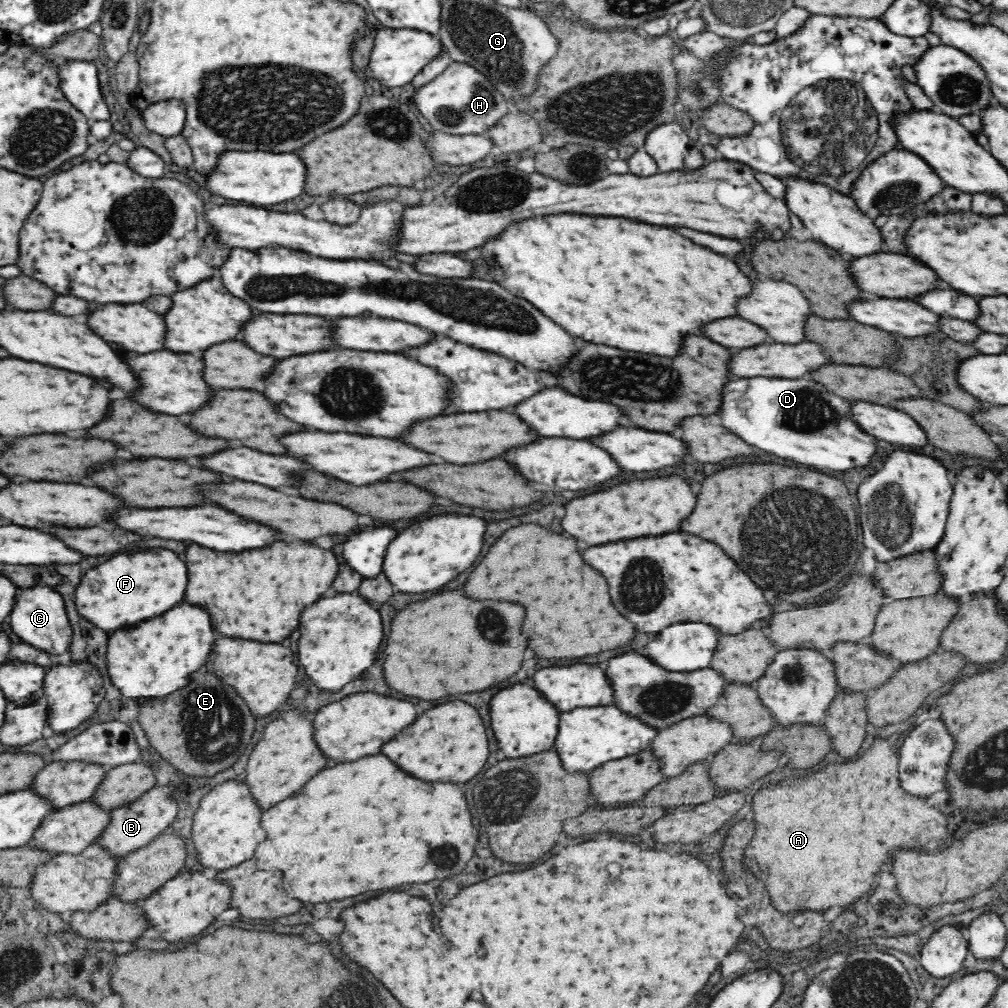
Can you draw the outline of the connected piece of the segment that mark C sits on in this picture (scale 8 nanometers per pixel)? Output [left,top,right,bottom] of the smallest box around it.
[10,586,72,660]

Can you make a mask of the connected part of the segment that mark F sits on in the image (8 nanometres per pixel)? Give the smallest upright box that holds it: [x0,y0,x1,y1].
[74,550,186,630]

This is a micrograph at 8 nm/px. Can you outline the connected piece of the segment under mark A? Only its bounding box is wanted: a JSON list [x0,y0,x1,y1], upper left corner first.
[742,739,946,914]

